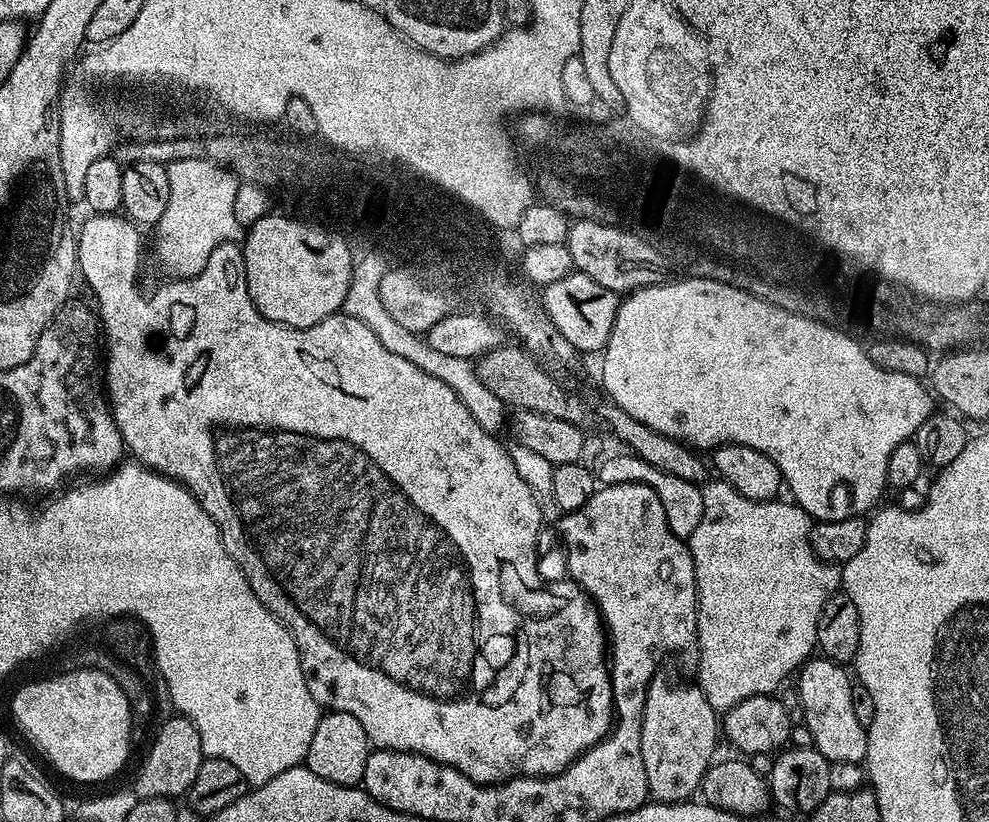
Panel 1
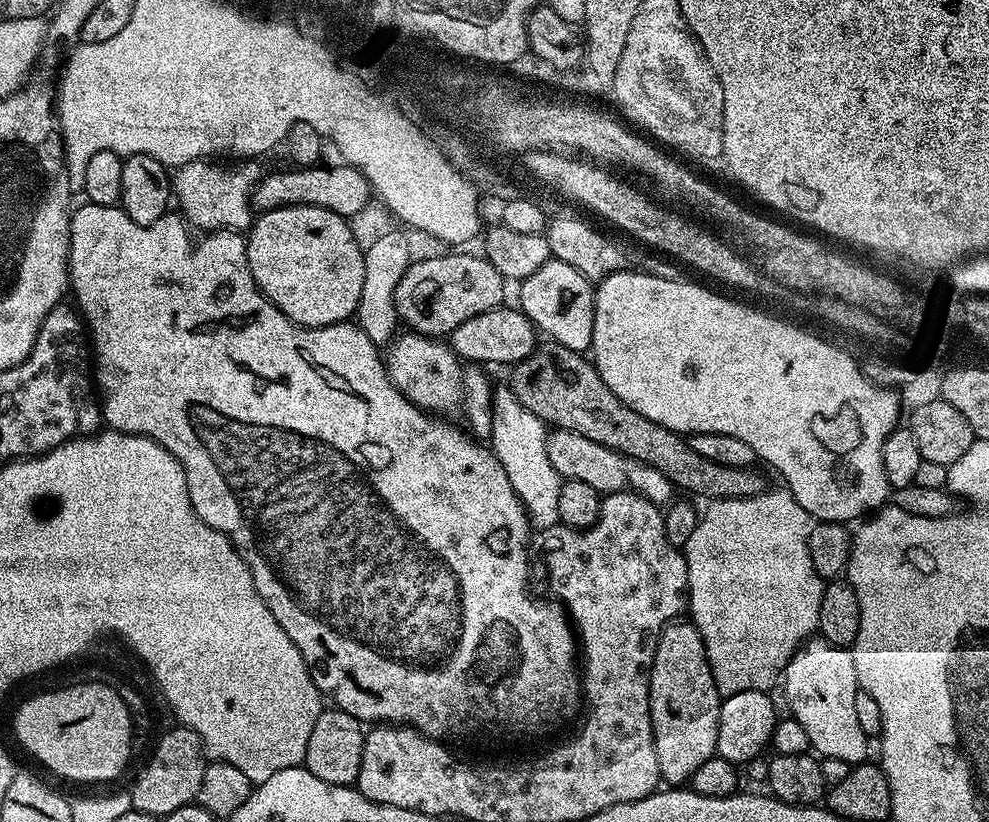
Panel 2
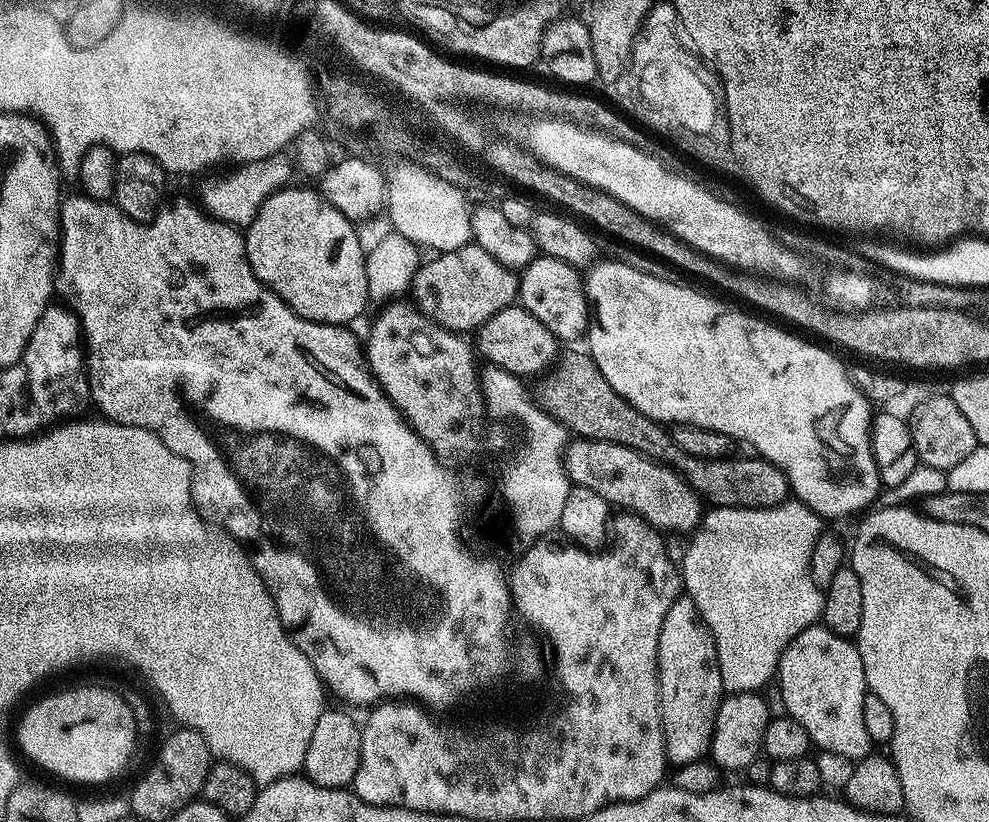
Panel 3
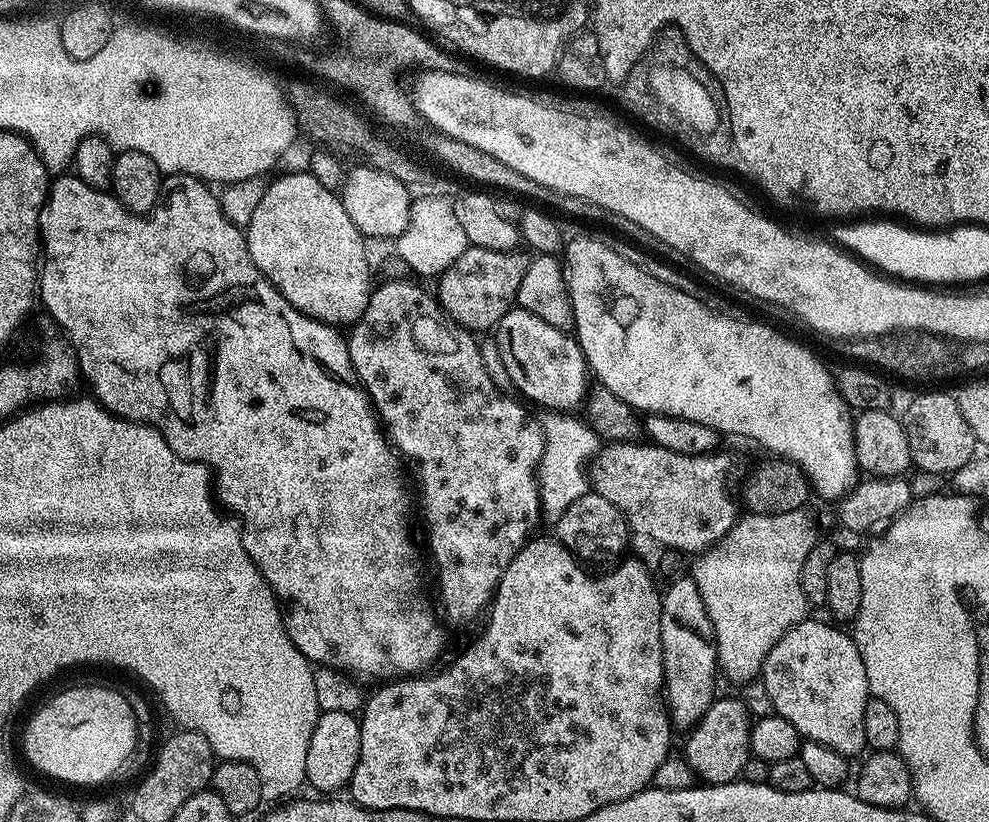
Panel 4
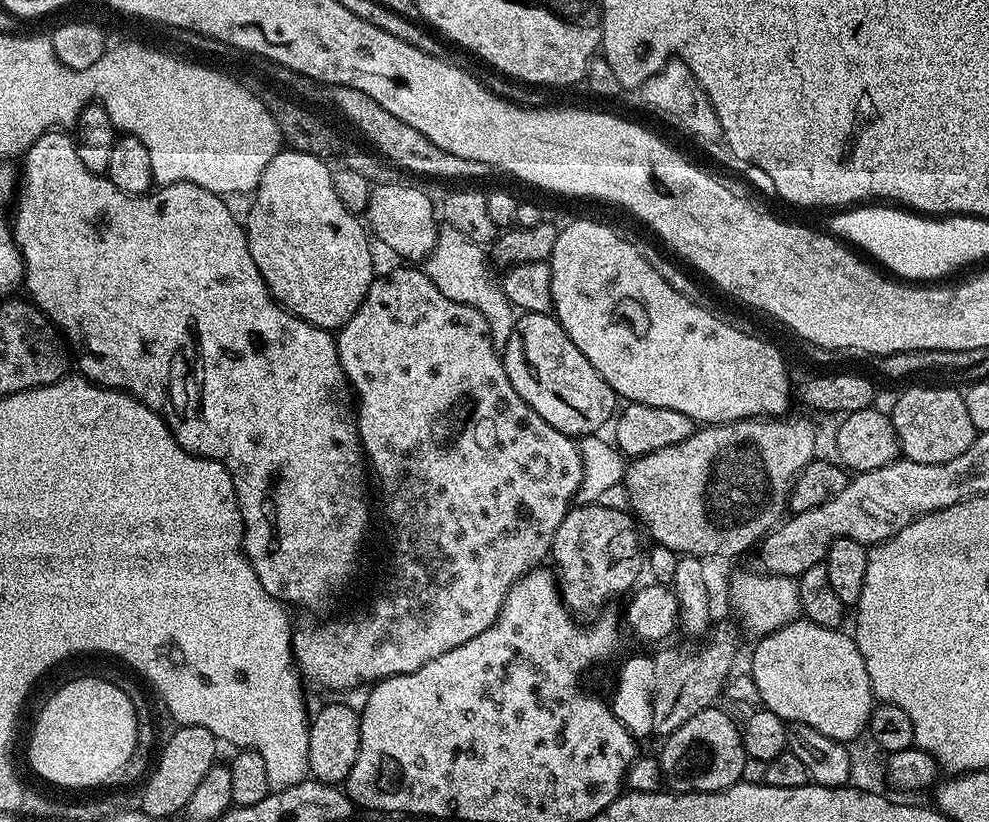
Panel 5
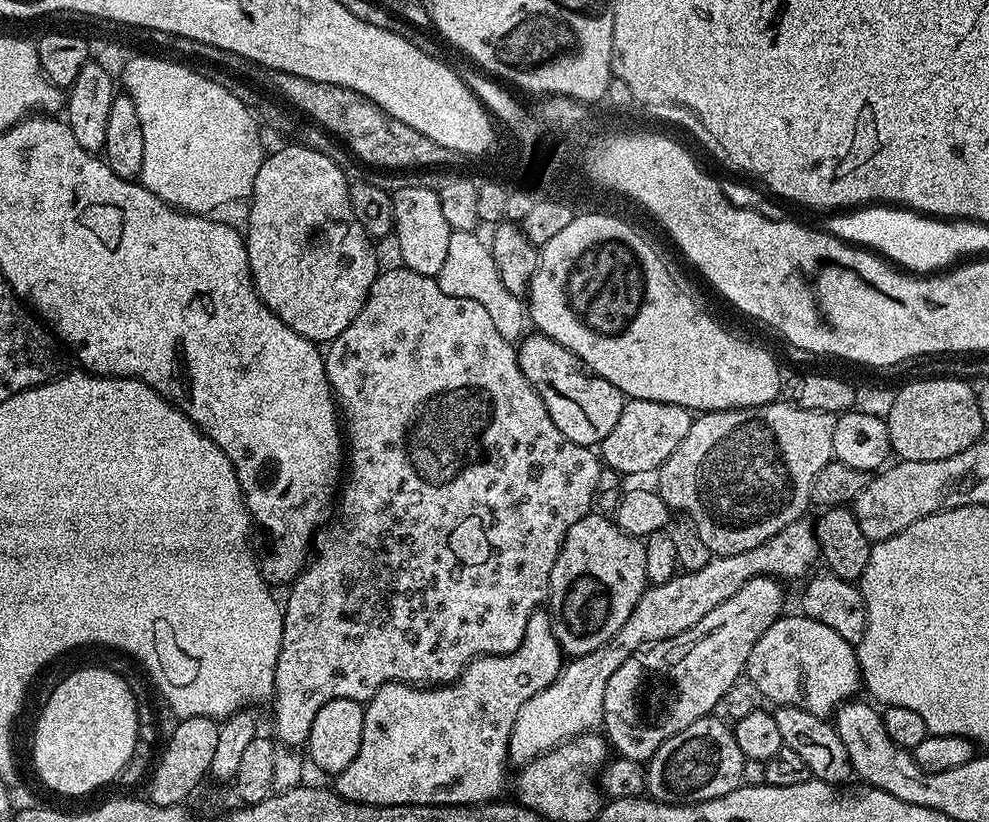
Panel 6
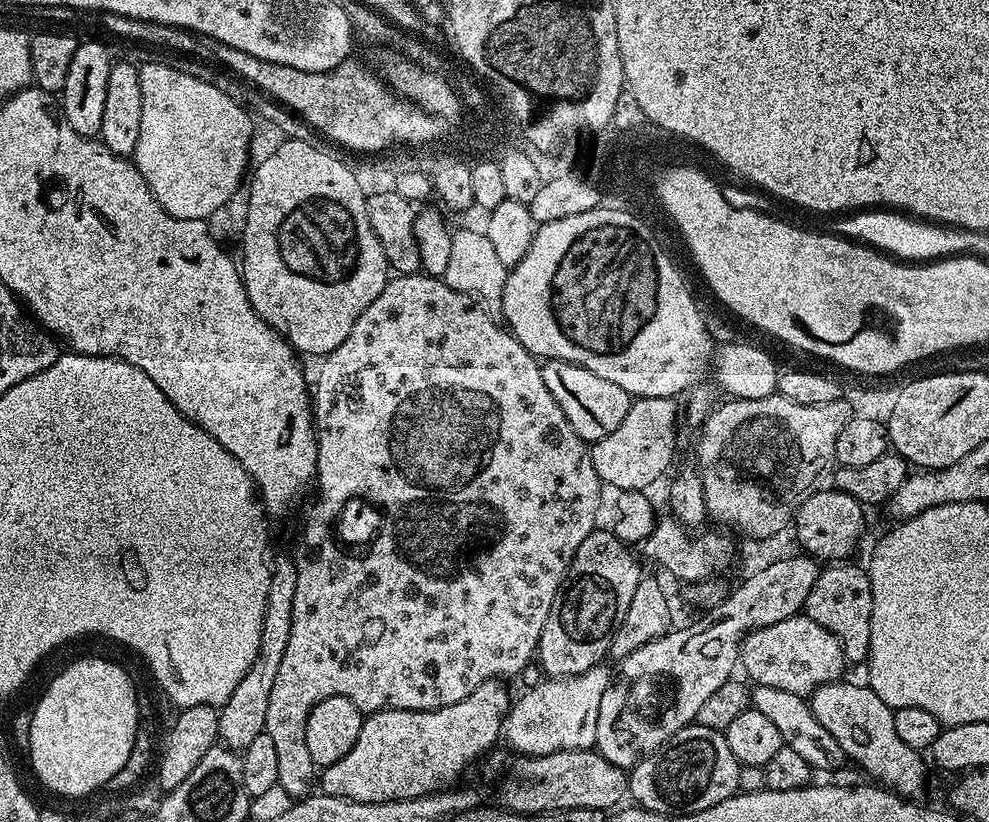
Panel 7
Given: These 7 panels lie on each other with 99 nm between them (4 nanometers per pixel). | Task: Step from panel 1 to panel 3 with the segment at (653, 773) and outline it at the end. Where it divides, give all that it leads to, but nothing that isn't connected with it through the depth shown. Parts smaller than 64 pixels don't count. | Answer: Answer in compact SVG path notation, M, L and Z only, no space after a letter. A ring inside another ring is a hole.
M687 594L677 596L666 610L666 618L662 618L656 669L667 763L675 766L699 760L709 751L716 711L725 691L714 638Z

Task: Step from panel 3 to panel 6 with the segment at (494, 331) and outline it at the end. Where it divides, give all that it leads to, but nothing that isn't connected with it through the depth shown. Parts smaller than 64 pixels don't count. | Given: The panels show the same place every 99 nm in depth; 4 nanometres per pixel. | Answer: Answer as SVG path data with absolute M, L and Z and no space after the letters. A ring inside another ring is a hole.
M533 331L519 341L516 357L522 374L526 374L530 386L534 386L542 398L550 418L554 418L554 426L558 426L570 442L599 446L606 434L614 430L626 403L624 393L618 390L618 386L606 382L606 378L589 372L578 357L566 350L566 346Z

